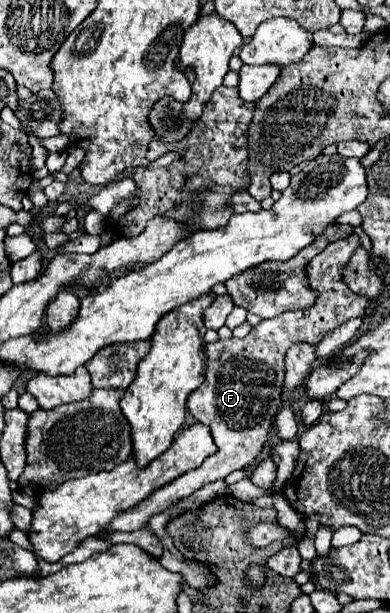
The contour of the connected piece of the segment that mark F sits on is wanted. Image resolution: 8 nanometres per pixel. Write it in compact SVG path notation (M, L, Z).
M352 233L346 239L330 243L320 255L316 255L308 265L308 281L320 291L320 301L306 311L288 311L284 315L264 319L260 325L252 329L252 333L244 339L234 337L218 339L216 343L206 345L206 379L204 383L190 393L188 409L190 415L212 429L214 443L218 453L206 459L198 469L180 475L172 483L154 491L150 499L142 501L126 515L118 515L112 519L108 531L136 531L142 529L154 513L164 511L174 501L192 495L202 489L206 483L228 477L236 469L244 469L256 461L260 451L268 445L270 433L274 427L274 417L282 405L282 383L284 383L284 355L292 345L310 343L316 347L324 335L332 329L340 327L344 321L352 317L362 317L368 305L366 297L360 297L350 291L344 279L344 269L350 263L350 257L360 245L360 237Z

